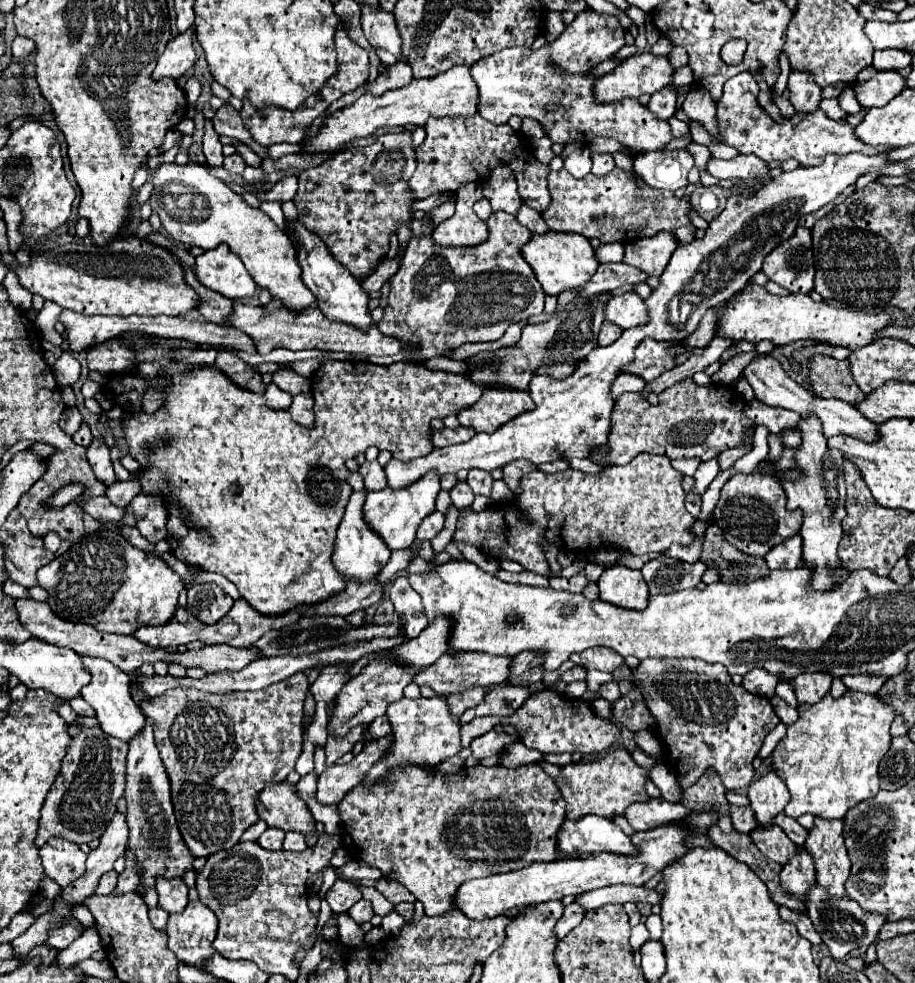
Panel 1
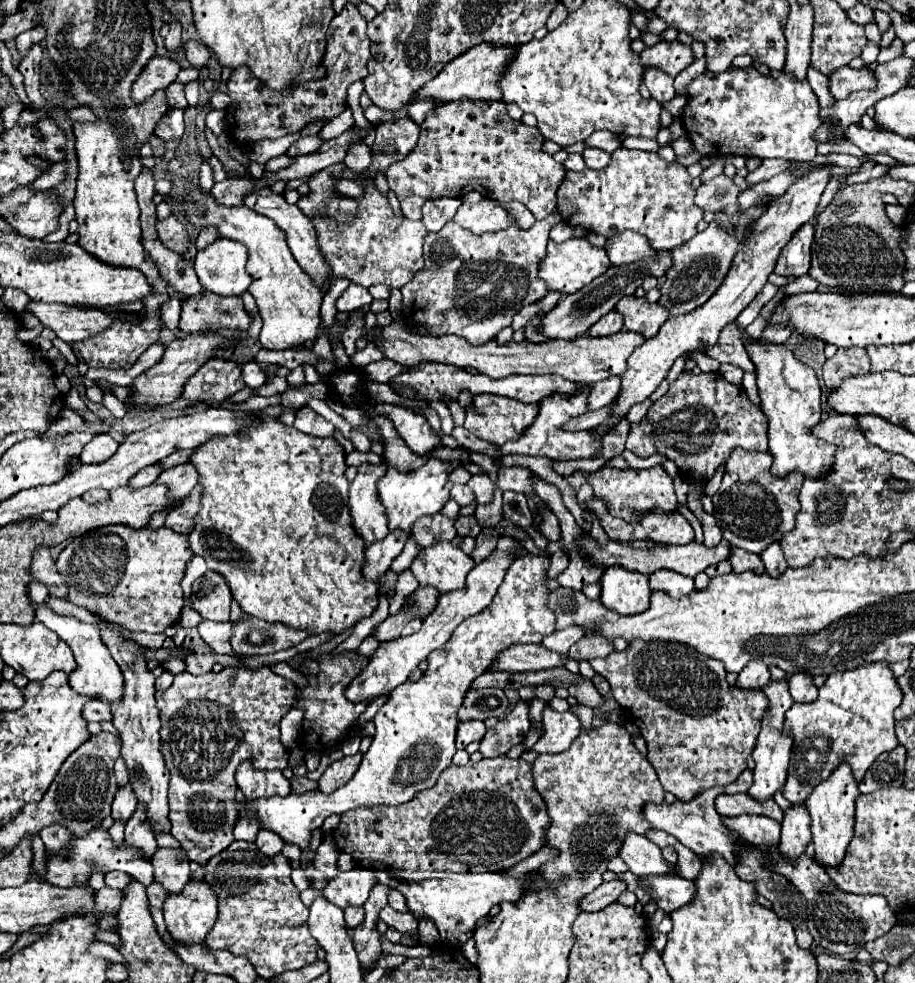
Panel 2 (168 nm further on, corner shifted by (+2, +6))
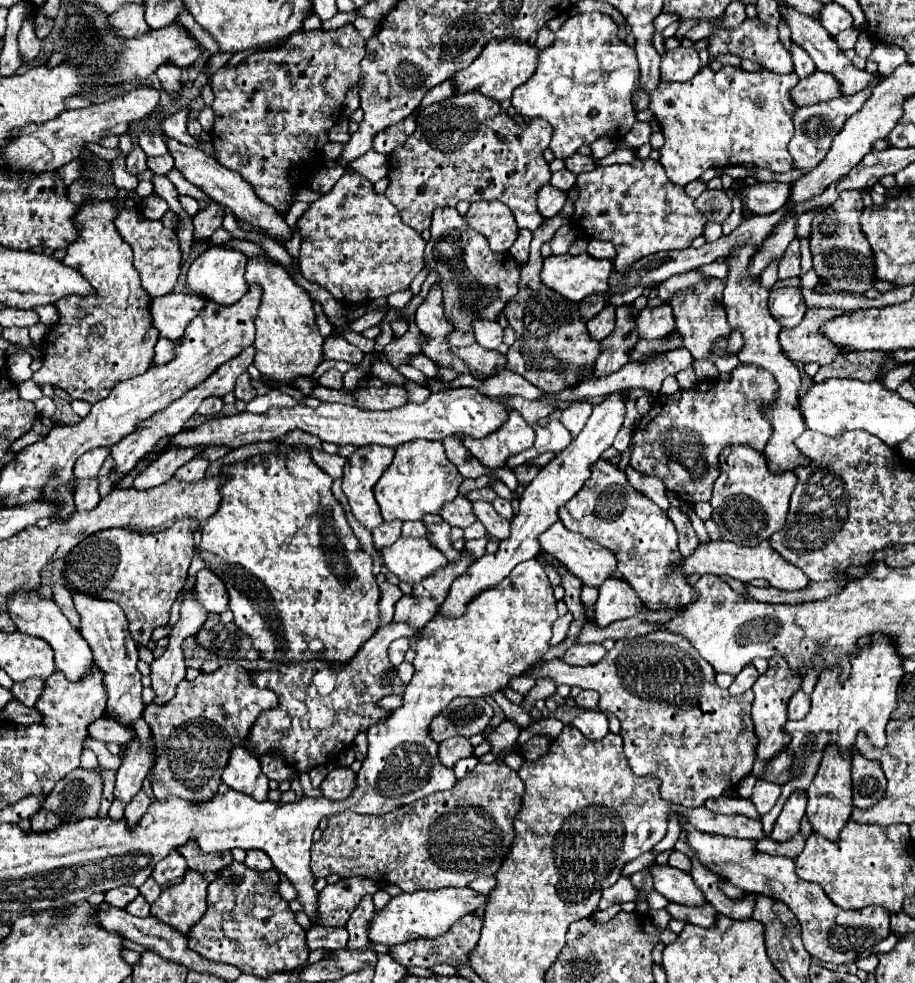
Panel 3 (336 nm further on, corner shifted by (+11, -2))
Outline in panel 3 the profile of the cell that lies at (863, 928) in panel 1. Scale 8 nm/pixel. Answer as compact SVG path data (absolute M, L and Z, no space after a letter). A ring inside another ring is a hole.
M688 826L686 842L694 848L698 858L706 868L728 878L734 886L746 892L776 896L784 902L796 916L802 928L802 940L806 950L824 964L840 966L844 962L854 962L858 954L870 950L874 944L884 940L890 934L890 916L884 908L868 906L862 910L842 910L838 908L822 890L820 884L804 882L794 872L794 860L784 856L770 856L760 854L754 850L754 840L738 840L738 838L724 838L714 834L704 834Z

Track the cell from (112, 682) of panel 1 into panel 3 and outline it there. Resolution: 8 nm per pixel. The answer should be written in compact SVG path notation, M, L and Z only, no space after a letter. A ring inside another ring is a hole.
M38 588L16 590L12 596L8 596L8 614L14 620L18 632L42 638L42 640L46 640L50 644L50 648L54 650L54 662L56 662L58 670L68 676L68 680L76 682L76 680L90 674L94 656L92 656L92 650L90 650L88 642L84 642L80 632L72 628L68 618L60 612L60 608L52 600L42 598L38 594Z

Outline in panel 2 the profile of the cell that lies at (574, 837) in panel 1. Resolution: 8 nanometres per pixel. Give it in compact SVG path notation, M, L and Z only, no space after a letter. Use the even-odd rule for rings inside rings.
M629 832L629 836L625 836L625 840L623 840L623 846L617 856L637 876L675 872L675 868L665 864L663 856L661 856L661 848L657 848L651 840L647 840L645 836L639 836L639 834Z

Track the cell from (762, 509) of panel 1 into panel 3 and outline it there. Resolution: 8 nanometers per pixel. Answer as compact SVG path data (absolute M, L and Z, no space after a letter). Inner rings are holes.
M728 446L720 454L720 476L714 482L712 494L712 520L722 532L722 540L734 542L738 546L756 546L764 540L770 540L778 532L788 514L790 494L798 478L794 472L772 474L764 454L748 446Z

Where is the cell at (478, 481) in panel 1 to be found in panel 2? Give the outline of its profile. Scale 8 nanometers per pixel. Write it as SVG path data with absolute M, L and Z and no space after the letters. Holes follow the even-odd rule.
M473 474L469 484L467 484L473 492L475 492L475 500L479 504L489 504L491 496L493 496L493 484L487 478L487 474Z

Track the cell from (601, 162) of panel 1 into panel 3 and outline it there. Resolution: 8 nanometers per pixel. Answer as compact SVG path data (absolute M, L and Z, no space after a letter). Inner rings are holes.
M574 154L574 156L566 158L564 164L566 164L566 168L568 168L570 172L574 172L574 174L590 172L592 168L596 168L596 166L594 166L594 160L592 160L590 156L582 156L582 154Z

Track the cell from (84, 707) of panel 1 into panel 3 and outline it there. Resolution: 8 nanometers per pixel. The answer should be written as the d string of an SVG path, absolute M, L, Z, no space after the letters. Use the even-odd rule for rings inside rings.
M100 718L100 720L92 722L88 726L88 734L96 740L112 742L112 744L118 744L118 746L128 744L136 736L130 728L124 728L124 724L112 720L112 718Z

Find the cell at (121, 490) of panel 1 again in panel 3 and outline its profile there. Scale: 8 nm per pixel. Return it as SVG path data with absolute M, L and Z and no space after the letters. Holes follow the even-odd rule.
M168 448L164 456L158 456L134 482L136 490L154 488L170 480L180 466L190 462L194 456L198 456L204 448Z

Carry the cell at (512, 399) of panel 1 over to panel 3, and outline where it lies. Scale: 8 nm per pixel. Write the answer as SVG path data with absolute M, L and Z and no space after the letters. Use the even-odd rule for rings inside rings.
M512 410L508 424L504 424L498 432L482 440L474 440L466 436L462 442L482 466L496 470L496 468L504 468L510 456L532 448L534 438L536 438L534 430L524 422L524 418L516 410Z

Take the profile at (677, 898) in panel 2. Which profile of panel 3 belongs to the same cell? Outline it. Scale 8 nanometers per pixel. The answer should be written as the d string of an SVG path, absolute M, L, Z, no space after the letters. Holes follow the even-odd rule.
M668 904L666 908L670 912L672 918L676 920L684 920L702 928L712 928L716 924L718 912L714 910L712 904L704 904L704 906L680 906L680 904Z

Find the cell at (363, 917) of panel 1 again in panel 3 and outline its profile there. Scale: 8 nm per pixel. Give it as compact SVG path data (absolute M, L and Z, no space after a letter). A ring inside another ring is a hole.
M310 928L306 934L306 944L308 952L328 948L328 950L340 950L346 948L348 942L348 930L346 928Z

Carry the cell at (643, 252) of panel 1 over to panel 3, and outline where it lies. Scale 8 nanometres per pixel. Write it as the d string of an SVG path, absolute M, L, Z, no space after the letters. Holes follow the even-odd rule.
M590 240L586 254L590 254L592 258L610 258L610 260L616 258L614 246L610 242L600 242L600 240Z

